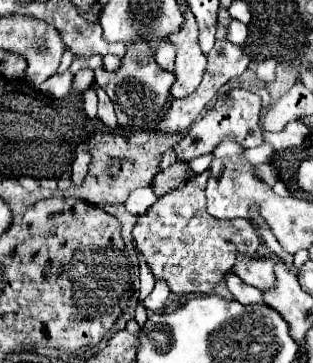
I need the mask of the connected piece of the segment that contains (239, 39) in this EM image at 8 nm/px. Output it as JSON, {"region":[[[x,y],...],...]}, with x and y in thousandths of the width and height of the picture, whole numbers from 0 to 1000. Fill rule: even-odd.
{"region":[[[754,52],[741,58],[741,69],[735,69],[735,85],[728,85],[728,113],[735,118],[754,118],[754,124],[780,124],[780,113],[786,113],[786,96],[792,96],[792,74],[780,69],[780,63],[760,63]]]}

